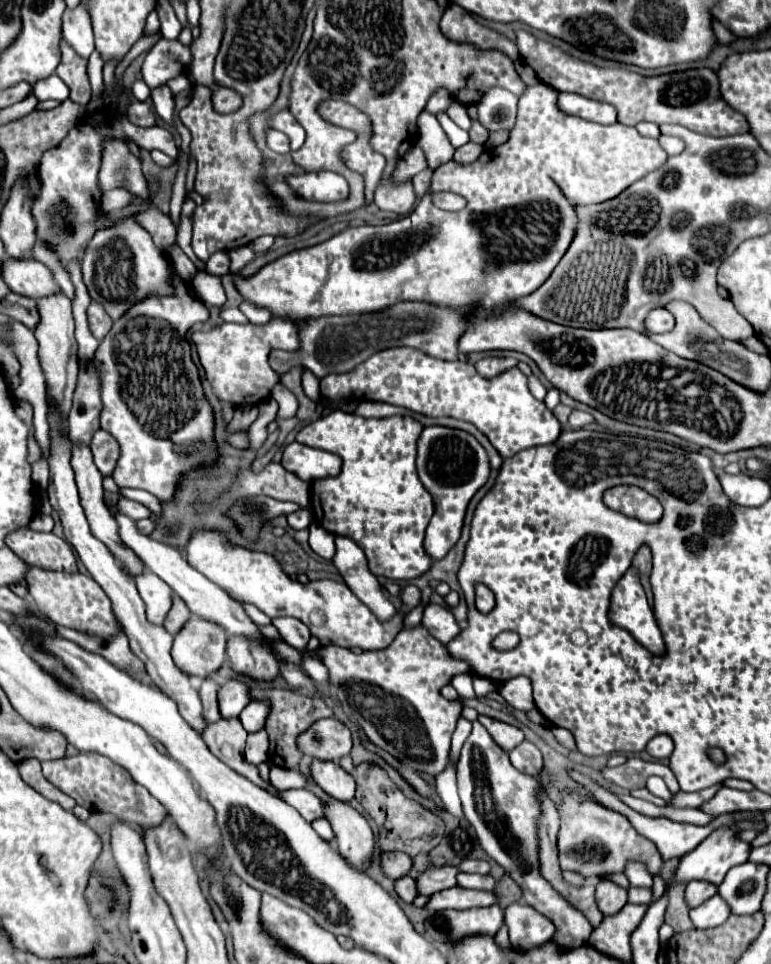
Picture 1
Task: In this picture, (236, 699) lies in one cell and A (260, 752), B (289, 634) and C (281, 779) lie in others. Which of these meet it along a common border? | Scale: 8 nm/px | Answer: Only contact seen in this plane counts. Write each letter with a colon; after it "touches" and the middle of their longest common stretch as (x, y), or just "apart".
A: apart
B: apart
C: apart

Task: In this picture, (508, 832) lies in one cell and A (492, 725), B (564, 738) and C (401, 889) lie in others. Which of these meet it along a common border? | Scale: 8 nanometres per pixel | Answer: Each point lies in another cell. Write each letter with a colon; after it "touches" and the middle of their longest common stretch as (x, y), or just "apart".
A: touches (491, 737)
B: apart
C: apart

